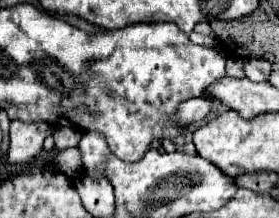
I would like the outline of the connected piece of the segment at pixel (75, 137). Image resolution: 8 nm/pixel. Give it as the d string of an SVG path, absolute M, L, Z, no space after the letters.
M56 127L53 132L55 147L58 151L76 147L82 133L73 127Z

